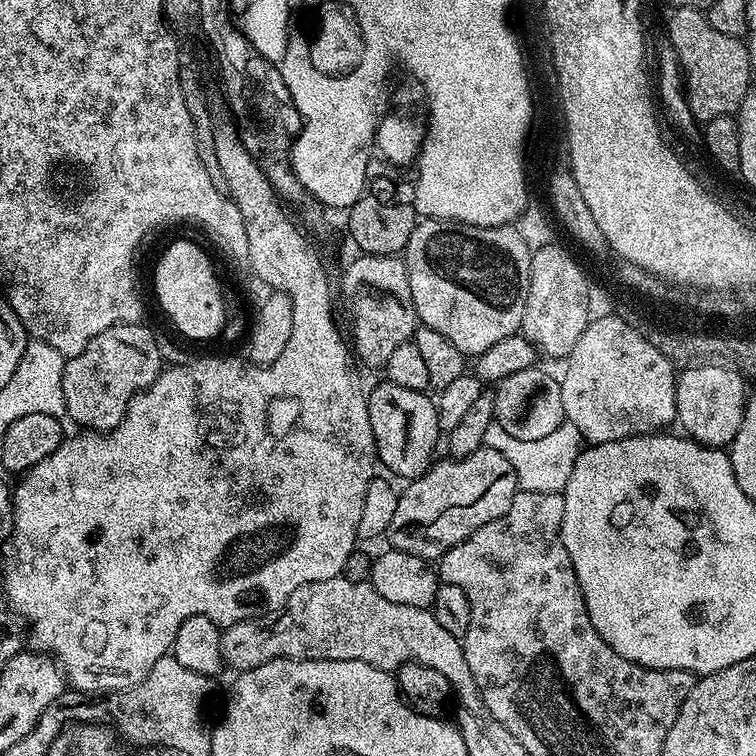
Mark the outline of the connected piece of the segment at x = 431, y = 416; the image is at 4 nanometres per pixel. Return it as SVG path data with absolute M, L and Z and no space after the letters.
M386 378L373 388L371 385L368 392L370 430L374 434L379 463L383 467L385 464L393 477L401 476L404 482L415 480L432 467L437 455L436 443L442 440L436 400L428 395L427 391L406 390L406 386L398 386Z

